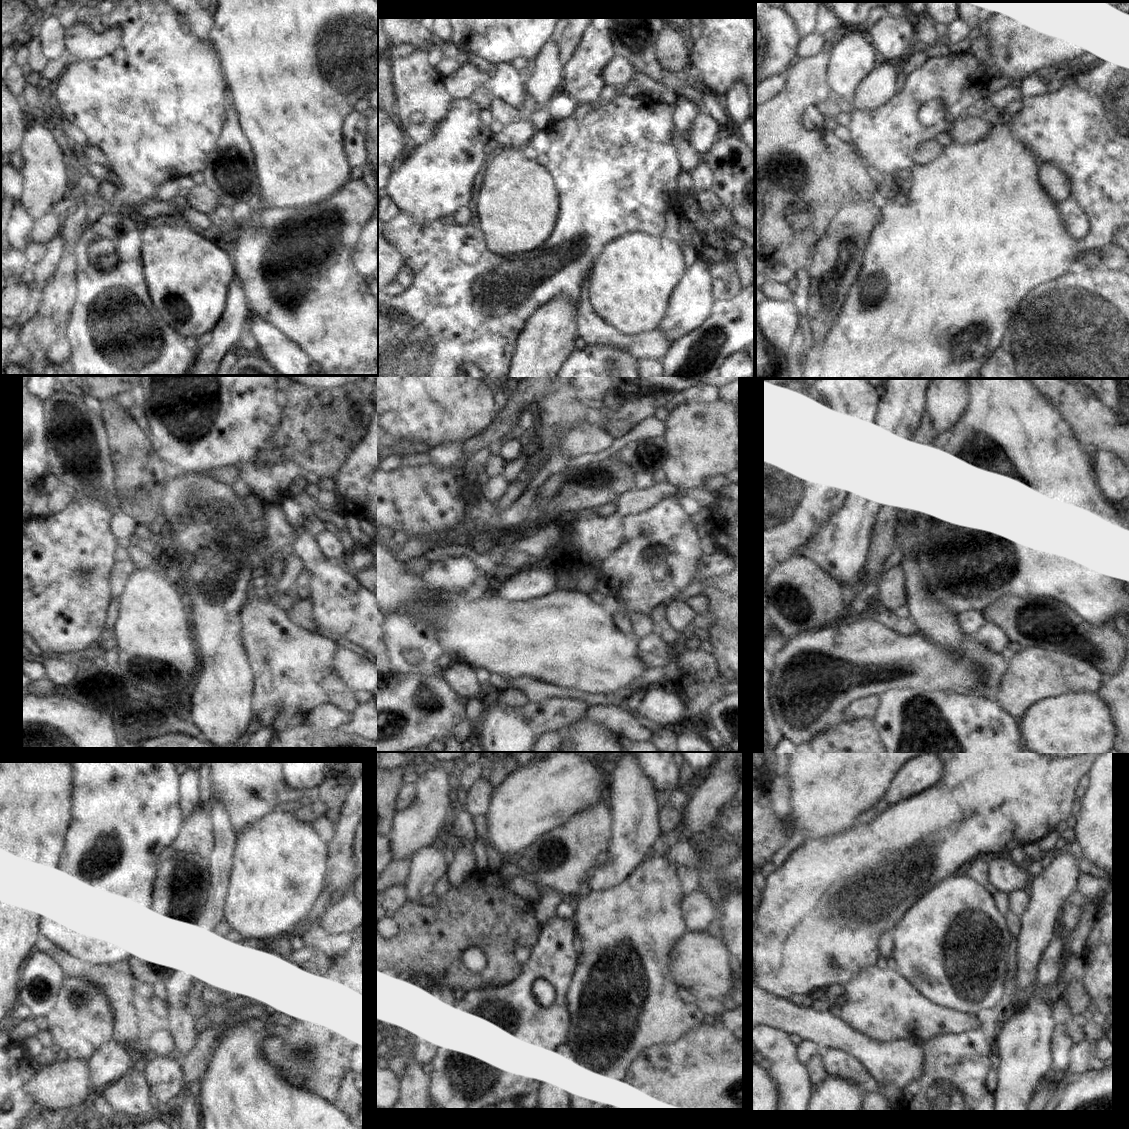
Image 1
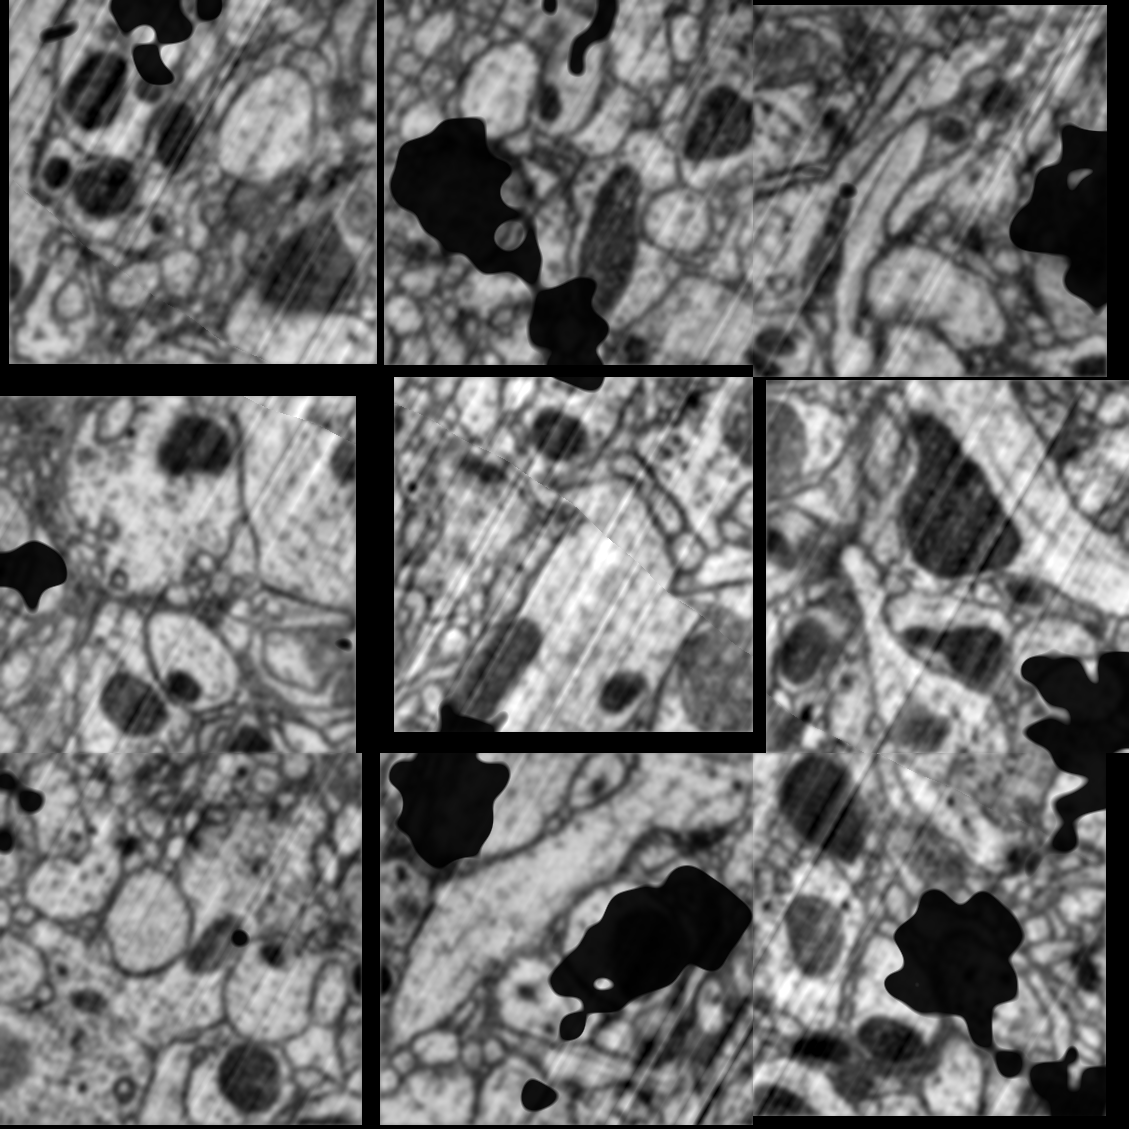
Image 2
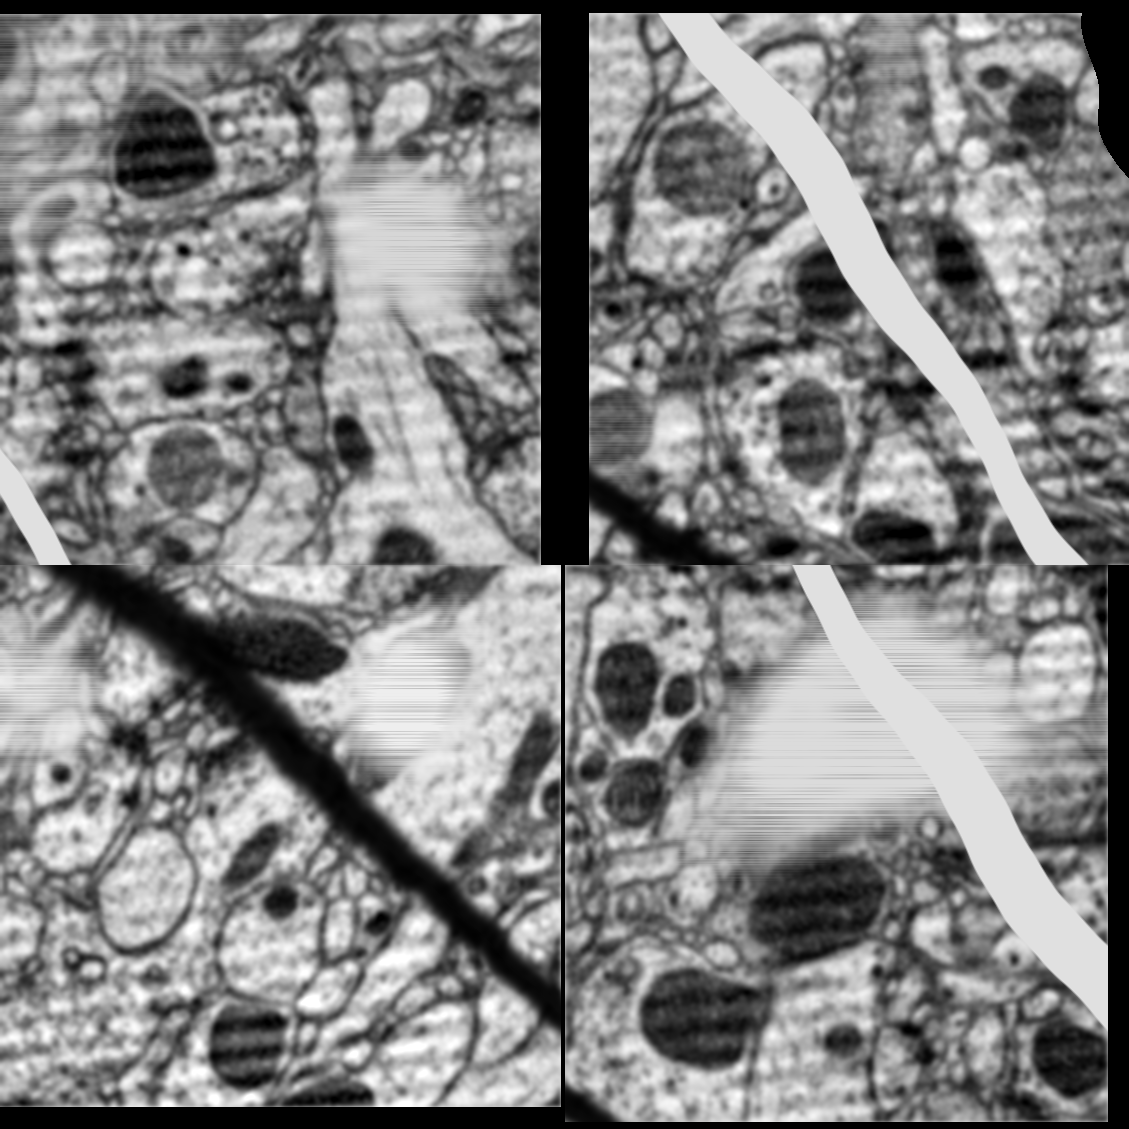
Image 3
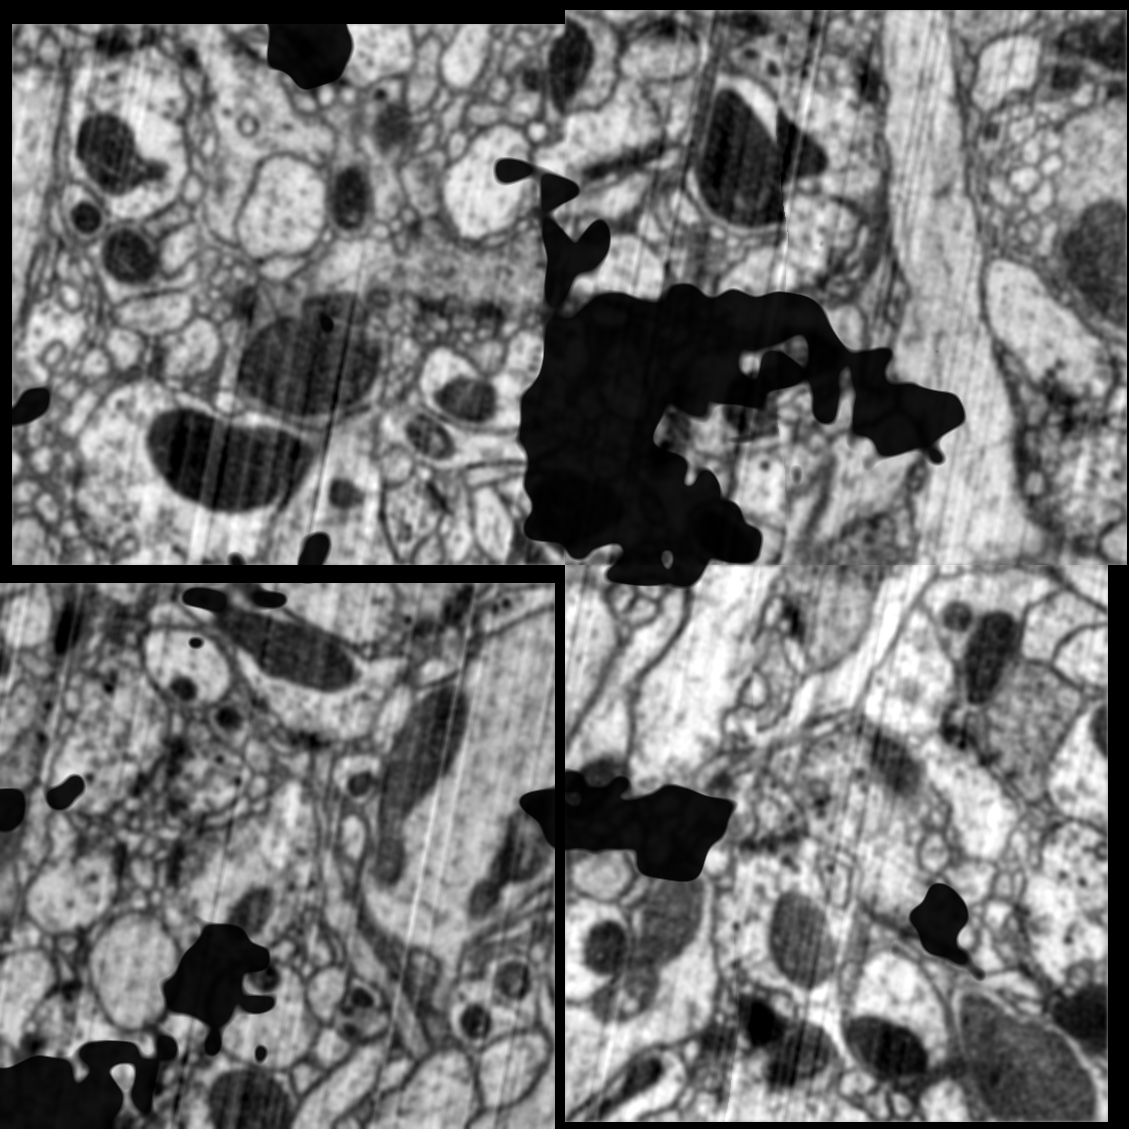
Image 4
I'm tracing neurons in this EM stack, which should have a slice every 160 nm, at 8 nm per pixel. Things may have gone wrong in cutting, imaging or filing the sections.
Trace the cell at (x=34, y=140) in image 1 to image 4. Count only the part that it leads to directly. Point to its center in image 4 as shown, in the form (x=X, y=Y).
(x=26, y=621)

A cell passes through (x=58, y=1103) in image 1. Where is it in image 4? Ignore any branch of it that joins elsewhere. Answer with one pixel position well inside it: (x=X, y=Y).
(x=153, y=317)

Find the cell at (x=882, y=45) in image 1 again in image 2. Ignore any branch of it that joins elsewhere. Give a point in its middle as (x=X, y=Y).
(x=521, y=349)

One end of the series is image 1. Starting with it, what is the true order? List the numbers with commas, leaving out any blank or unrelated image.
1, 2, 3, 4

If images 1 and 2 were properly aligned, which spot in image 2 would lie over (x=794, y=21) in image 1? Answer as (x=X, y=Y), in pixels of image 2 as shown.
(x=412, y=350)

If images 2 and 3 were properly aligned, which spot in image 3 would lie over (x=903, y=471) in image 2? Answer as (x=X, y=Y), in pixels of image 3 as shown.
(x=330, y=487)

